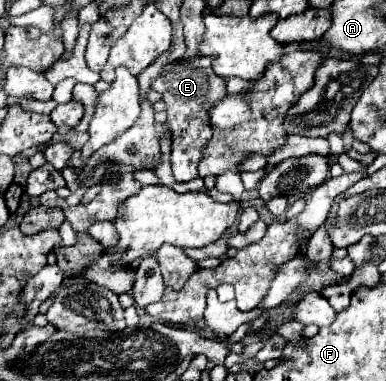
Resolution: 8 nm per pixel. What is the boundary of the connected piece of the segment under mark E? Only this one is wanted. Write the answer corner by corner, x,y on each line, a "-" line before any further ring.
194,56
182,58
164,66
164,72
156,80
152,80
152,90
162,94
162,102
166,104
168,126
172,130
172,172
176,180
192,180
198,176
196,166
202,158
202,146
212,138
210,128
210,110
212,106
226,96
226,84
220,76
212,72
210,56

